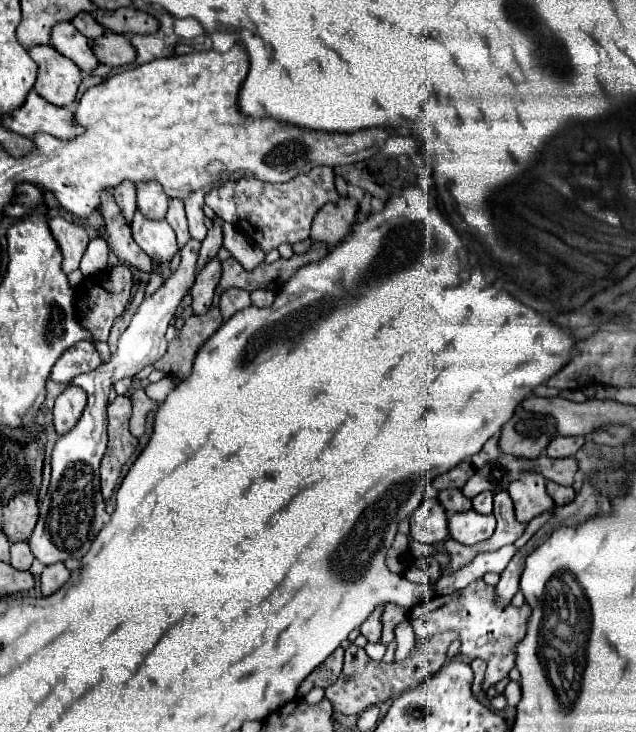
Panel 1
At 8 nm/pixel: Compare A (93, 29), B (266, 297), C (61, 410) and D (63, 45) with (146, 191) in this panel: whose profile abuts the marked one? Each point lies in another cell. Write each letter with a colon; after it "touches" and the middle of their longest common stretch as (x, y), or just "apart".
A: apart
B: apart
C: apart
D: apart

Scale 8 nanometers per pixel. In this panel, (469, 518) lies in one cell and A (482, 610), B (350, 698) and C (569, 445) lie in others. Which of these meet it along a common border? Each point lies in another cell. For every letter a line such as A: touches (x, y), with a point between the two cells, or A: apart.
A: apart
B: apart
C: apart

